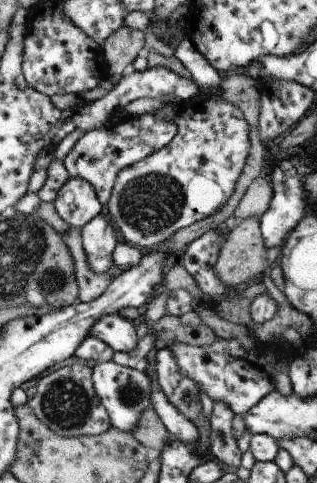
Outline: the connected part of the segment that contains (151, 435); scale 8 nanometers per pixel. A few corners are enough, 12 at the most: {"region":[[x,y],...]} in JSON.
{"region":[[153,409],[131,434],[146,449],[164,450],[170,435]]}

